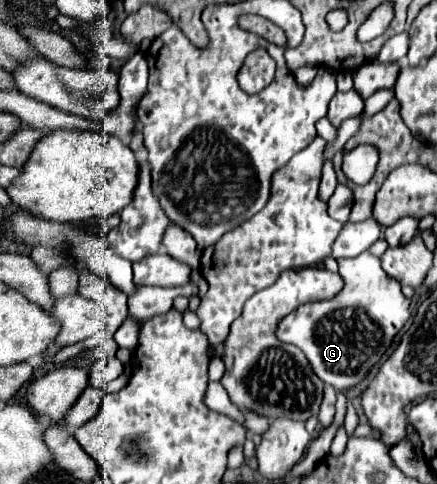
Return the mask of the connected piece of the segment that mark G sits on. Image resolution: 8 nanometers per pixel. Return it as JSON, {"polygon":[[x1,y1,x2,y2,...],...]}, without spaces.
{"polygon":[[362,252,356,258,340,258,338,266,340,266,338,272,342,272,344,288,330,300,308,302,290,312,278,324,278,338,282,342,298,346,306,354,316,376,322,382,334,386,338,392,346,392,360,384,368,376,368,372,382,360,386,348,392,344,394,336,410,318,410,300,400,292,400,284,396,280,390,280,390,276,382,272,380,258,372,256,370,252]]}

